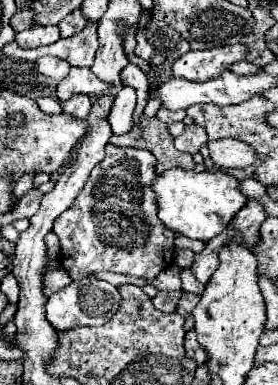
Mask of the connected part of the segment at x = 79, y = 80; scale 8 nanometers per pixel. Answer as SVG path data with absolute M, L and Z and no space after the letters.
M70 67L68 77L58 83L56 95L58 95L58 99L68 101L76 93L84 93L84 95L94 97L94 95L104 93L104 89L108 89L108 85L104 85L104 81L100 81L90 69Z

